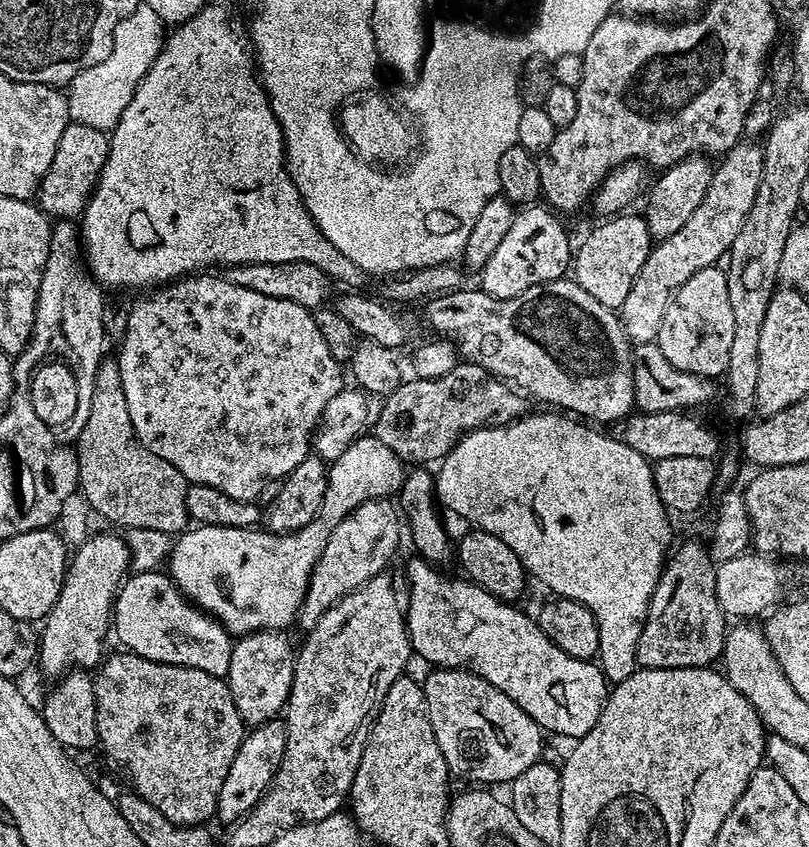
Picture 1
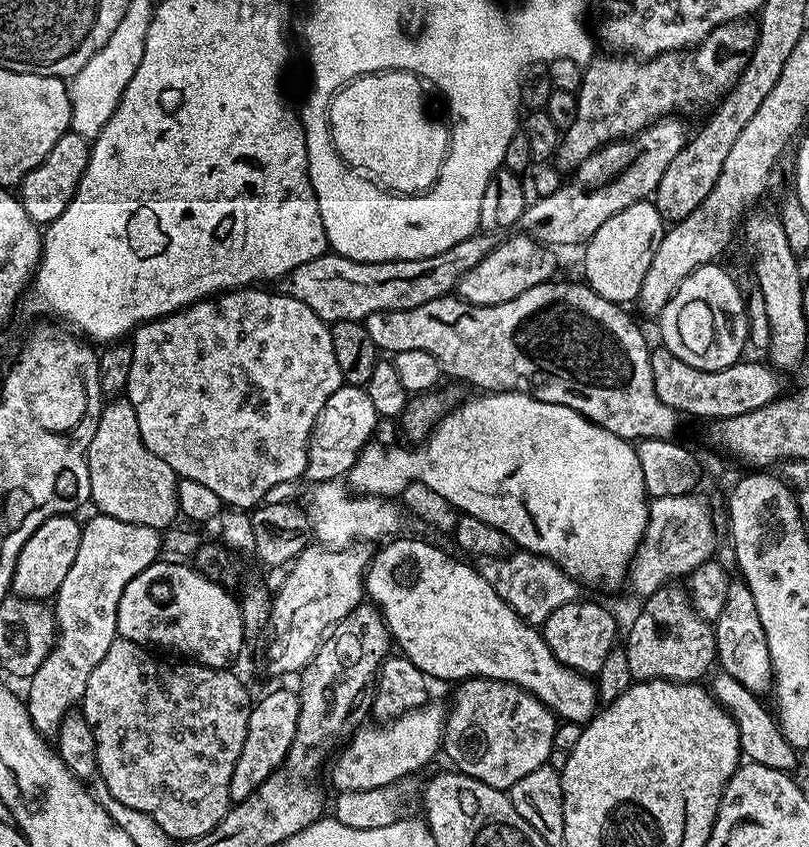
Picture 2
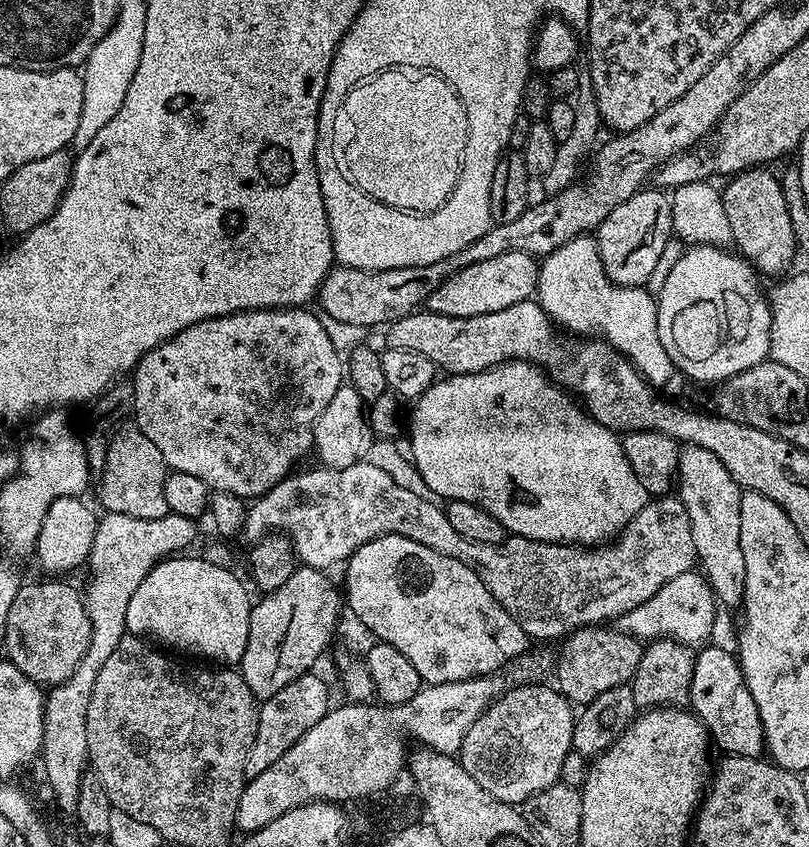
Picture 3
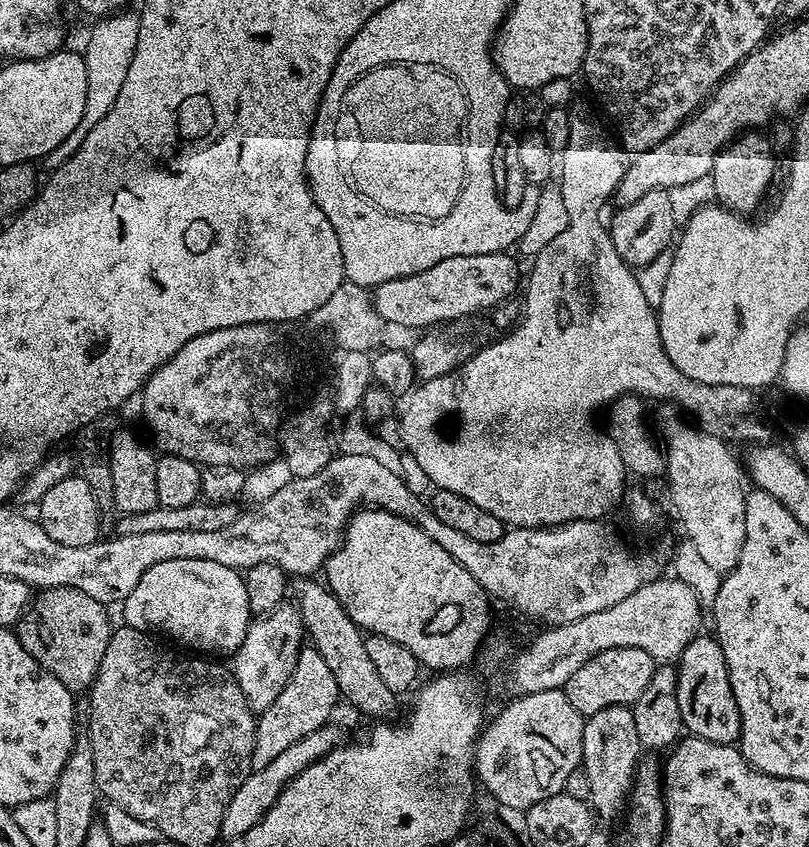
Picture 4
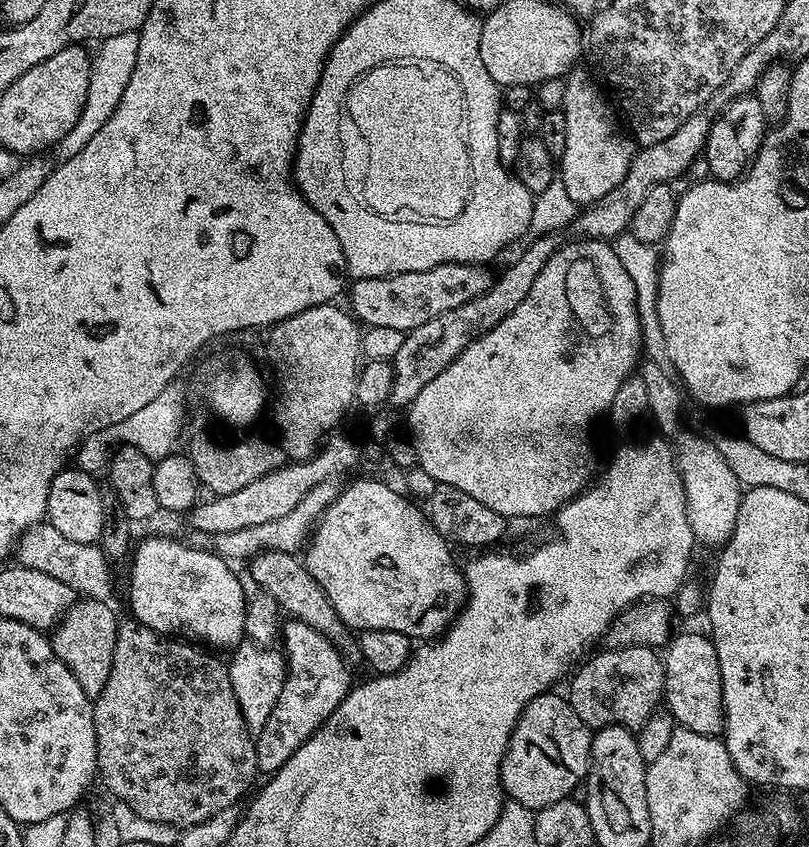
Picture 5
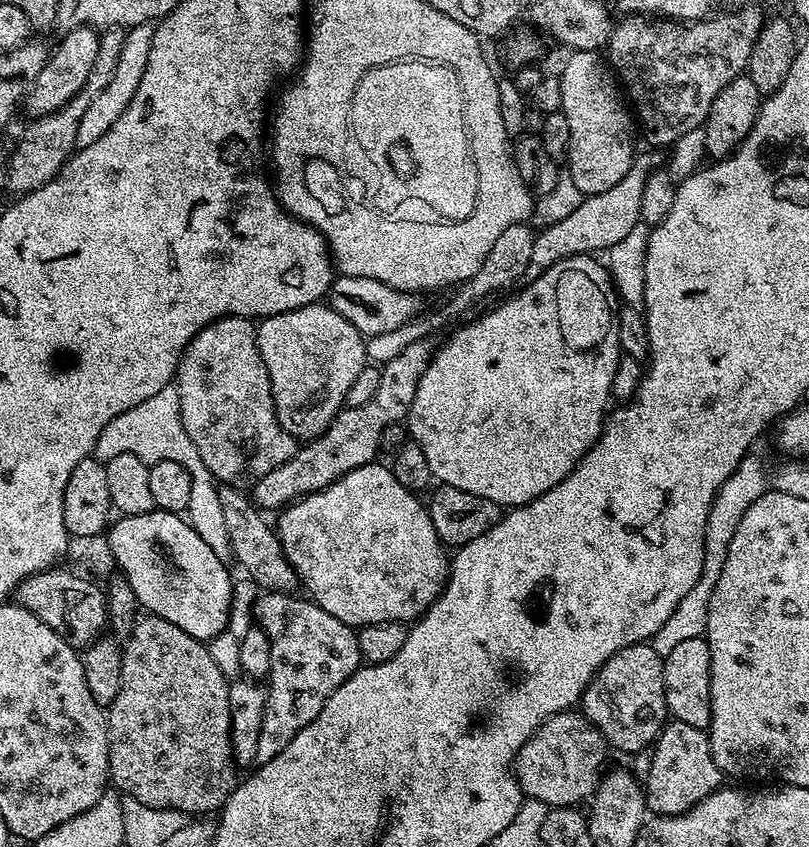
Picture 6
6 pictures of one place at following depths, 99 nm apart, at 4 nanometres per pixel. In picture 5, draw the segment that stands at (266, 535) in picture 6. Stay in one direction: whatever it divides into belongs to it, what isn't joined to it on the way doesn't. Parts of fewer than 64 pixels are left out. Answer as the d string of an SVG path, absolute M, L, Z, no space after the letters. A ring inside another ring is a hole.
M275 550L257 552L250 561L250 567L252 567L252 580L257 584L255 587L272 596L274 602L278 602L281 613L287 614L291 619L306 622L306 626L314 626L318 634L330 638L332 645L345 660L349 662L360 660L360 645L353 629L347 628L342 618L338 618L338 610L330 606L326 590L322 590L322 586L314 582L314 574L310 574L310 570L299 555Z

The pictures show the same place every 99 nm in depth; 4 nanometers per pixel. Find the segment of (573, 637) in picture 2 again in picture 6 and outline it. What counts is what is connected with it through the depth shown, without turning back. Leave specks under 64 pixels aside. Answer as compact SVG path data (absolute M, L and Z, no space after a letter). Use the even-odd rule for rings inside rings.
M648 642L631 644L615 652L596 671L596 677L584 691L582 715L604 735L605 741L613 749L621 748L622 751L628 752L627 754L651 749L670 716L664 689L664 657L659 656Z

